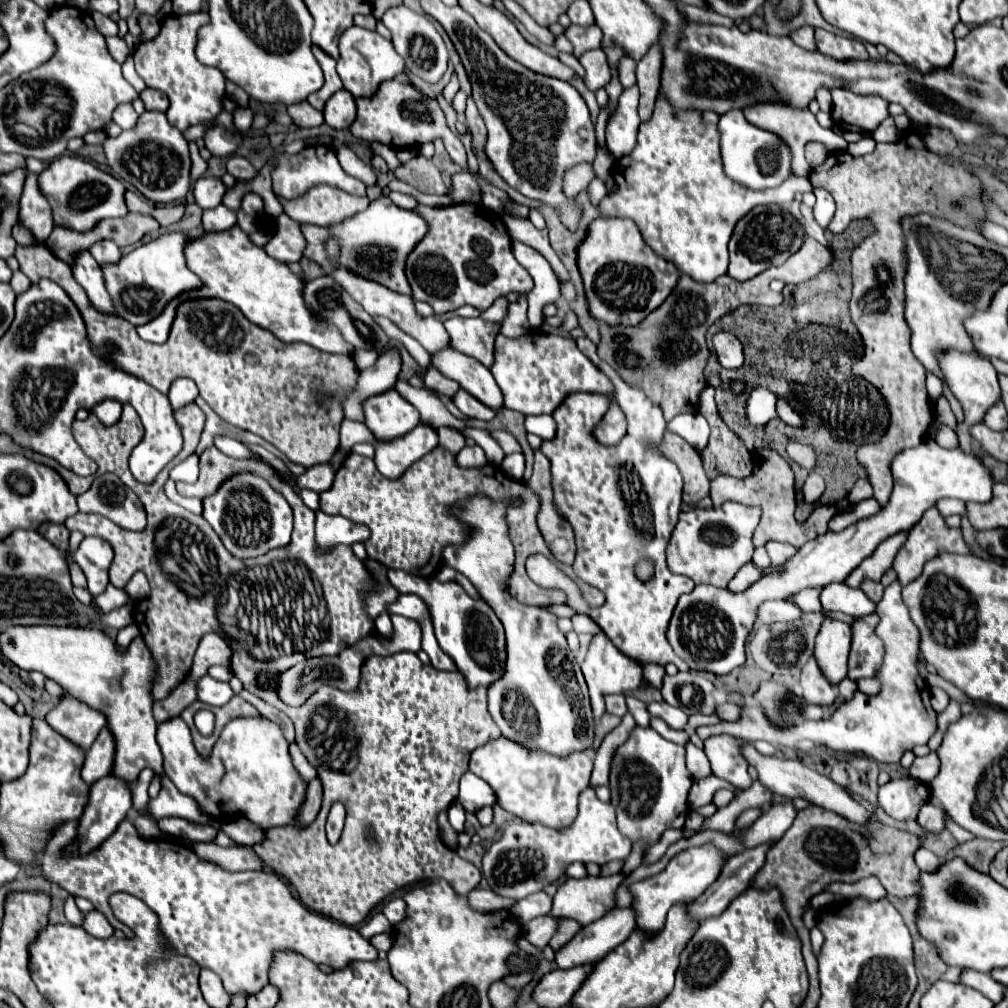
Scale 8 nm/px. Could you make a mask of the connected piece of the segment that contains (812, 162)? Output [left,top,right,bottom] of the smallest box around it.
[806,141,828,169]

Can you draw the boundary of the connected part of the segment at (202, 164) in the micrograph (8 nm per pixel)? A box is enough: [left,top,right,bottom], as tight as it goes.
[189,143,206,181]

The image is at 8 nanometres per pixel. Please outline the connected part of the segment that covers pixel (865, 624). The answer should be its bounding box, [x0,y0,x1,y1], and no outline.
[848,613,884,681]

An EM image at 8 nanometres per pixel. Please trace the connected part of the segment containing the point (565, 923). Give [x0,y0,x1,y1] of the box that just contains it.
[550,917,580,951]

